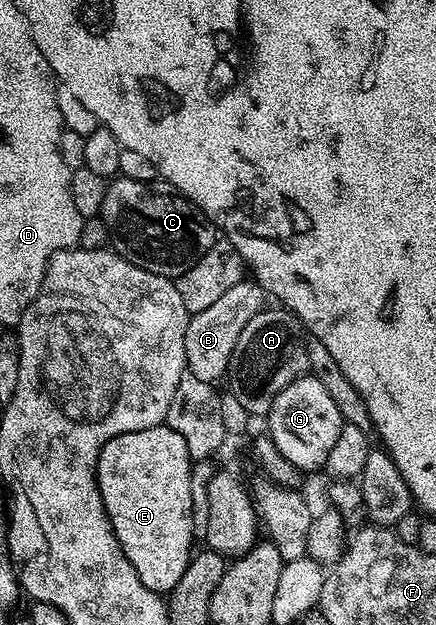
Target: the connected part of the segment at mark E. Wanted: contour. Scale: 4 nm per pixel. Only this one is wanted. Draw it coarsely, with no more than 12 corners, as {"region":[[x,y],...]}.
{"region":[[166,425],[106,441],[96,480],[134,573],[194,554],[193,462]]}

